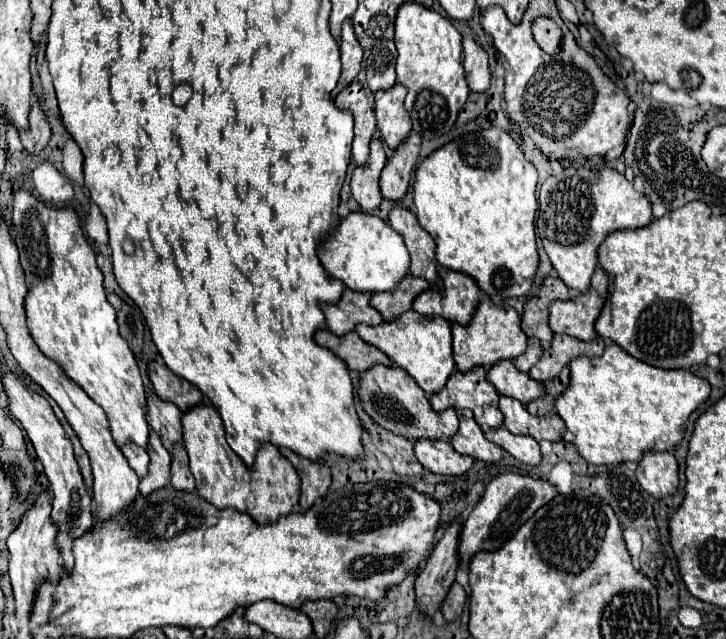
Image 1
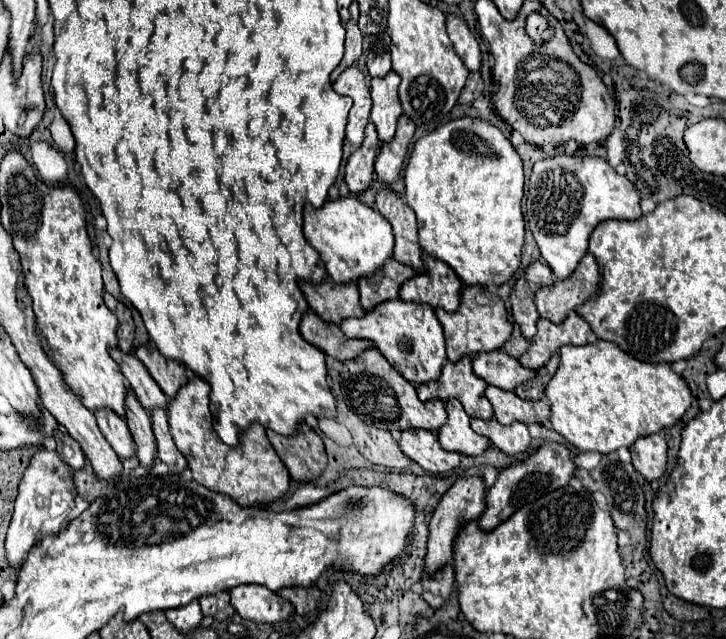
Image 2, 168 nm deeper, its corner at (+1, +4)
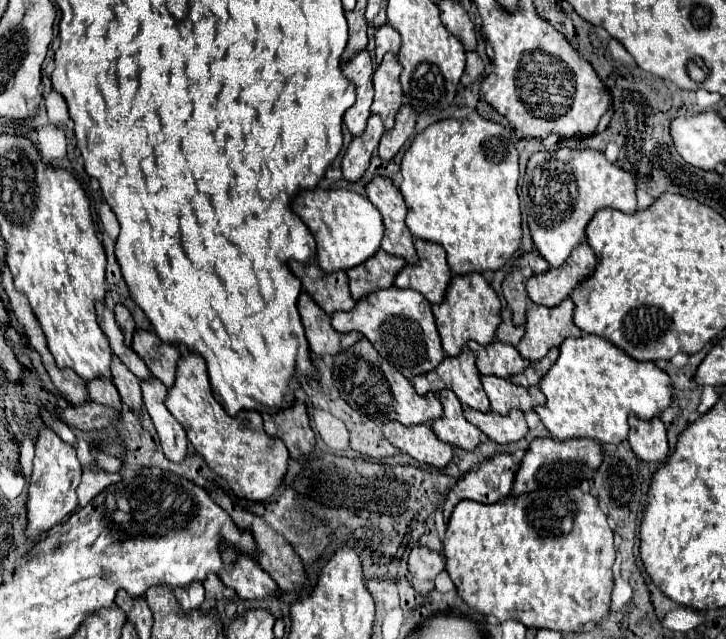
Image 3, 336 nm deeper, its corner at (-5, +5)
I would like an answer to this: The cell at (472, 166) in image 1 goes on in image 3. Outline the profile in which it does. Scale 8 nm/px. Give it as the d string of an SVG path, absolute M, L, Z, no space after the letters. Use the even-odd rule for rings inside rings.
M483 117L471 119L445 119L429 125L419 133L401 161L403 183L399 191L409 207L407 227L415 239L437 243L447 253L447 263L455 275L497 271L507 265L521 245L521 201L517 195L519 183L519 155L511 143L509 131Z

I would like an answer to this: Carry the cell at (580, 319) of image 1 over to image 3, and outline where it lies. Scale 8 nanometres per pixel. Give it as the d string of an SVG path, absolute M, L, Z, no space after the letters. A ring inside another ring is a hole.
M581 243L567 263L559 269L549 269L543 275L535 275L527 281L527 293L533 303L543 307L557 307L571 291L583 283L595 271L597 259L587 243Z

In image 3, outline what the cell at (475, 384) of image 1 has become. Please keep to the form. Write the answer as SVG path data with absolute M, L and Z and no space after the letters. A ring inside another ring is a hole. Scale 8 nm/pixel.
M463 349L457 357L445 357L441 367L418 375L412 383L419 395L451 389L465 407L477 411L491 409L489 399L481 387L481 375L475 367L475 355L469 349Z

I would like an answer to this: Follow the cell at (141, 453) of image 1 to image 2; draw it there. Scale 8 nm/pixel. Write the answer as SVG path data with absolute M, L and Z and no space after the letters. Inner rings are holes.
M101 408L93 412L97 418L97 426L103 432L103 436L107 438L107 442L111 444L111 448L117 452L119 458L129 458L135 452L135 444L133 438L129 434L127 422L117 416L115 412L111 412L109 408Z

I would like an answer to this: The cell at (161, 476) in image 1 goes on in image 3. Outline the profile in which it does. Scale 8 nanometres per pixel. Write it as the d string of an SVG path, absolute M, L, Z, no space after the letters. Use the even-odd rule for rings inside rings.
M113 357L111 373L113 373L113 385L117 387L117 391L121 395L121 401L131 411L135 411L135 415L141 417L141 411L143 411L143 395L141 395L139 379L117 357Z

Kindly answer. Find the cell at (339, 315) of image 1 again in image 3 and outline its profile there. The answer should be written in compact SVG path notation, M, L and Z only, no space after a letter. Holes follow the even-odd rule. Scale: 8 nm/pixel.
M291 261L289 267L301 279L305 291L325 313L333 315L335 311L351 311L351 307L355 305L345 271L325 273L313 263L303 265L297 261Z

